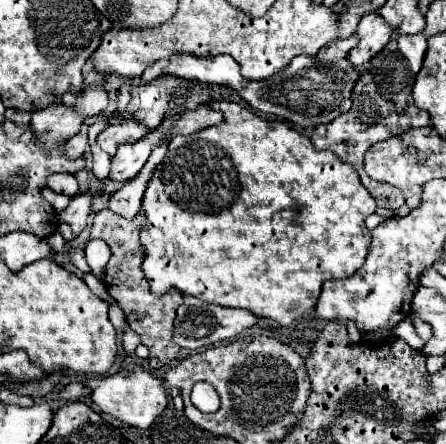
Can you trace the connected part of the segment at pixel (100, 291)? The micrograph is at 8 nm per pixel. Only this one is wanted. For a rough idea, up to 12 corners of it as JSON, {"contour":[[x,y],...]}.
{"contour":[[85,274],[85,284],[103,300],[109,302],[103,282],[93,274]]}

